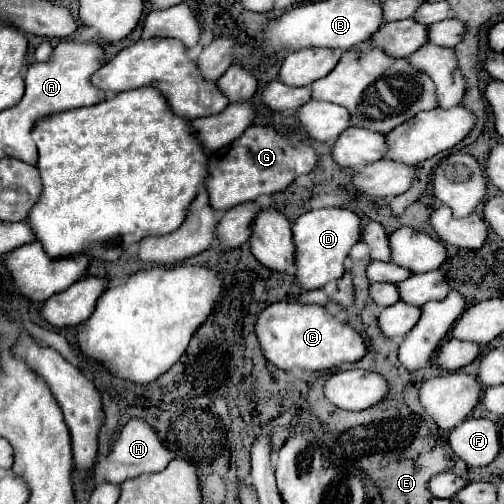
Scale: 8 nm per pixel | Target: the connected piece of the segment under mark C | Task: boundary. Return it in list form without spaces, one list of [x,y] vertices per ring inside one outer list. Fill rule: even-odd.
[[[274,302],[260,314],[256,334],[266,358],[282,370],[292,370],[294,366],[306,370],[330,370],[342,362],[358,362],[368,352],[360,332],[332,316],[320,304]]]

